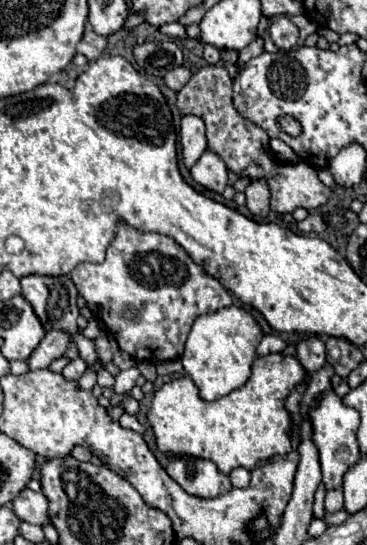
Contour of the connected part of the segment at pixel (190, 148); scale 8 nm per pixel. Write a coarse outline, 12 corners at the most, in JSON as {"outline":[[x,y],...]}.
{"outline":[[182,116],[180,144],[190,168],[202,156],[206,126],[200,116]]}

